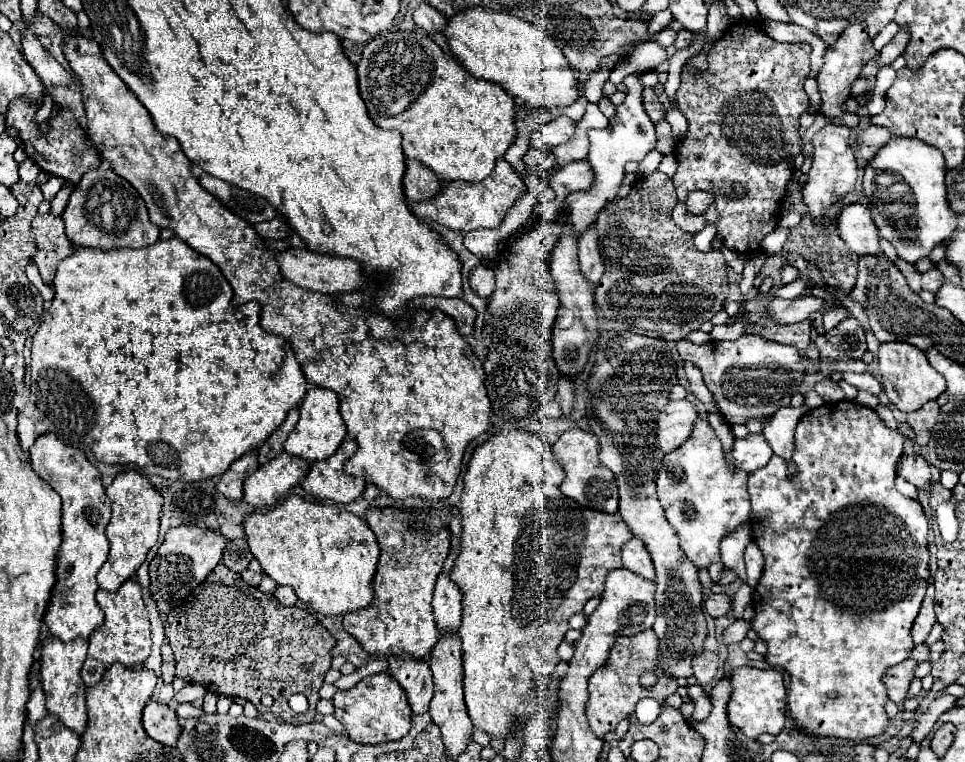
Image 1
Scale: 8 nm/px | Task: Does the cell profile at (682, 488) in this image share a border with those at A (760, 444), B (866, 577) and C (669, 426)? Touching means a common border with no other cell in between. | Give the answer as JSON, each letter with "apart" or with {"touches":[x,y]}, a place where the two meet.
{"A":{"touches":[740,469]},"B":{"touches":[749,498]},"C":{"touches":[686,439]}}

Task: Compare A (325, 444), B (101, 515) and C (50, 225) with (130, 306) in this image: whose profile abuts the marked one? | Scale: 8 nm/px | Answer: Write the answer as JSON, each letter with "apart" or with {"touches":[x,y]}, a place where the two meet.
{"A":{"touches":[304,395]},"B":{"touches":[63,441]},"C":{"touches":[59,262]}}

